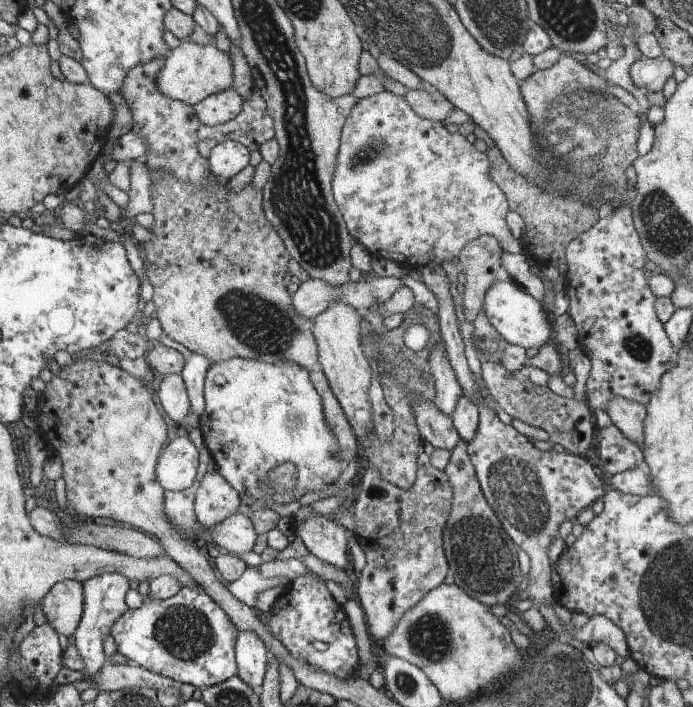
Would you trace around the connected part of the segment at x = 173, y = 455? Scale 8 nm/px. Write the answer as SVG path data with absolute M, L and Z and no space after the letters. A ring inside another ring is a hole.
M178 429L173 433L170 444L166 446L157 464L158 482L162 483L164 491L181 491L192 486L194 478L198 472L198 450L196 446L188 440L185 429Z

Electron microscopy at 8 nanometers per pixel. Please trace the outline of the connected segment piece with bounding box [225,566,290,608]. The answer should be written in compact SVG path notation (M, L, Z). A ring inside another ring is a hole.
M252 566L246 568L238 580L225 585L234 597L253 608L257 606L259 593L286 583L290 583L289 578L266 578L258 572L256 566Z

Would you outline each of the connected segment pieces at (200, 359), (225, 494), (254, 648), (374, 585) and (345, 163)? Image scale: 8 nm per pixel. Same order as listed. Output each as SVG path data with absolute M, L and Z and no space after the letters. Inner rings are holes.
M186 350L182 356L185 358L185 365L181 375L187 388L189 403L192 412L196 412L200 416L205 409L205 396L203 393L205 376L212 364L206 357L193 353L191 350Z
M217 470L206 473L195 496L197 522L212 531L239 512L242 499L243 496Z
M239 631L237 649L238 677L254 688L263 684L269 663L269 653L264 642L254 631Z
M422 440L418 456L417 477L412 488L404 490L382 478L376 465L370 465L362 476L362 490L353 504L353 518L357 524L353 533L365 552L366 564L355 580L358 604L364 611L370 640L384 640L393 632L397 622L420 602L425 594L441 585L448 574L449 561L445 554L444 534L451 514L453 486L444 468L434 466L432 454L436 448Z
M384 89L369 97L358 99L358 104L354 106L353 112L349 114L349 118L345 122L345 128L342 129L341 149L337 154L336 169L333 172L333 194L341 213L345 217L345 225L349 226L350 234L353 235L354 240L362 246L366 246L371 256L390 258L406 269L418 269L432 262L439 265L442 262L453 262L459 265L460 254L462 254L465 246L482 235L494 235L497 239L500 239L507 253L513 255L522 253L524 246L520 240L512 236L507 223L507 216L510 211L509 201L501 187L497 183L490 182L491 176L488 176L488 168L491 168L491 166L492 164L488 164L486 152L478 152L464 136L460 136L459 132L450 134L440 124L440 121L422 120L422 117L412 110L405 99L405 95L397 95L388 89Z

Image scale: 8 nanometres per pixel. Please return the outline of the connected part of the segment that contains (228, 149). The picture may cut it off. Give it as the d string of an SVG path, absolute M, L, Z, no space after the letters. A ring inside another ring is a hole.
M227 140L217 143L208 160L214 176L227 182L248 166L250 150L241 141Z

